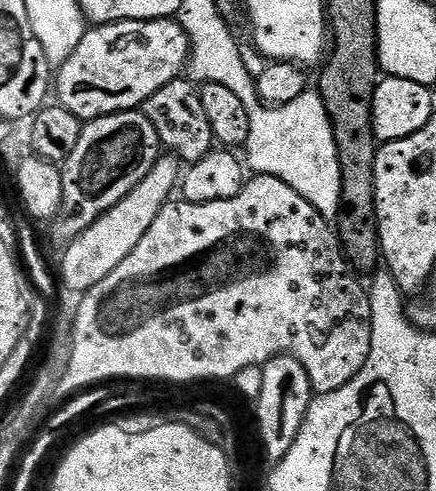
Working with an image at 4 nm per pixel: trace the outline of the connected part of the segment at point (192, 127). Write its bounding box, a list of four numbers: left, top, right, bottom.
[142,77,216,164]

